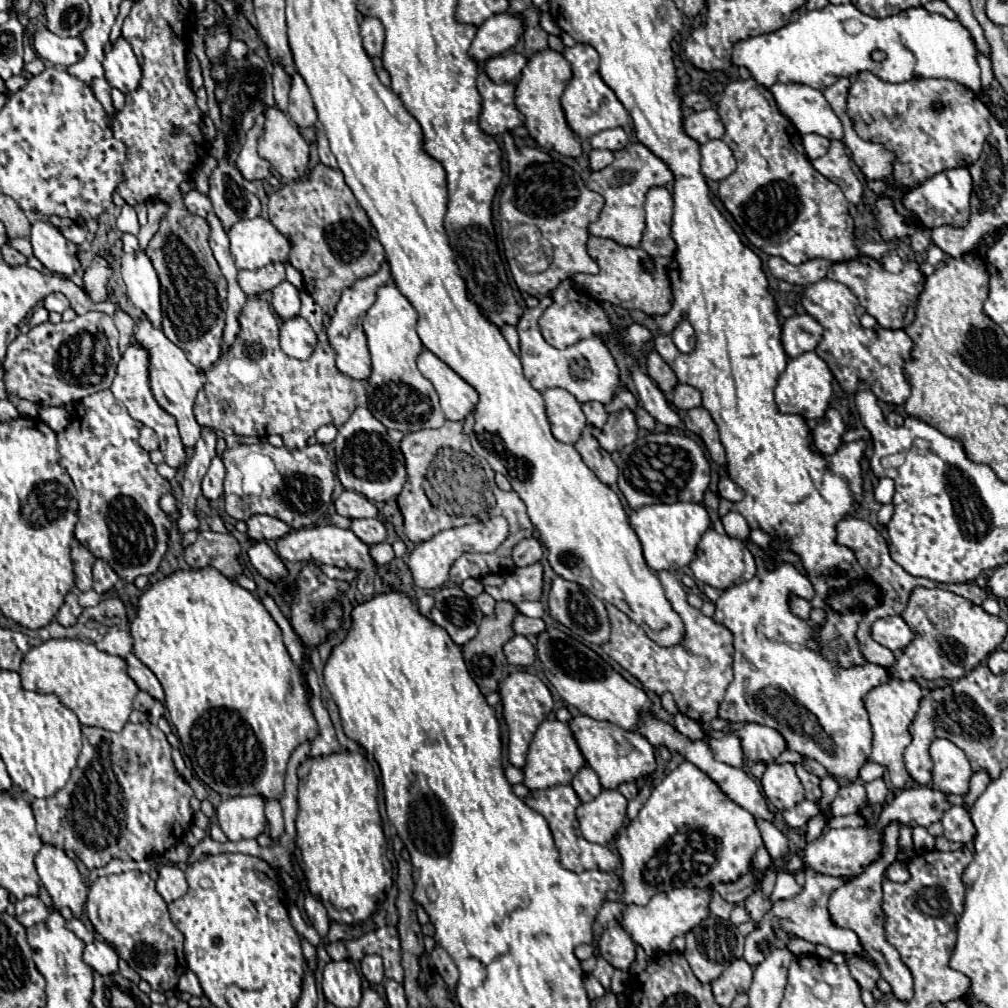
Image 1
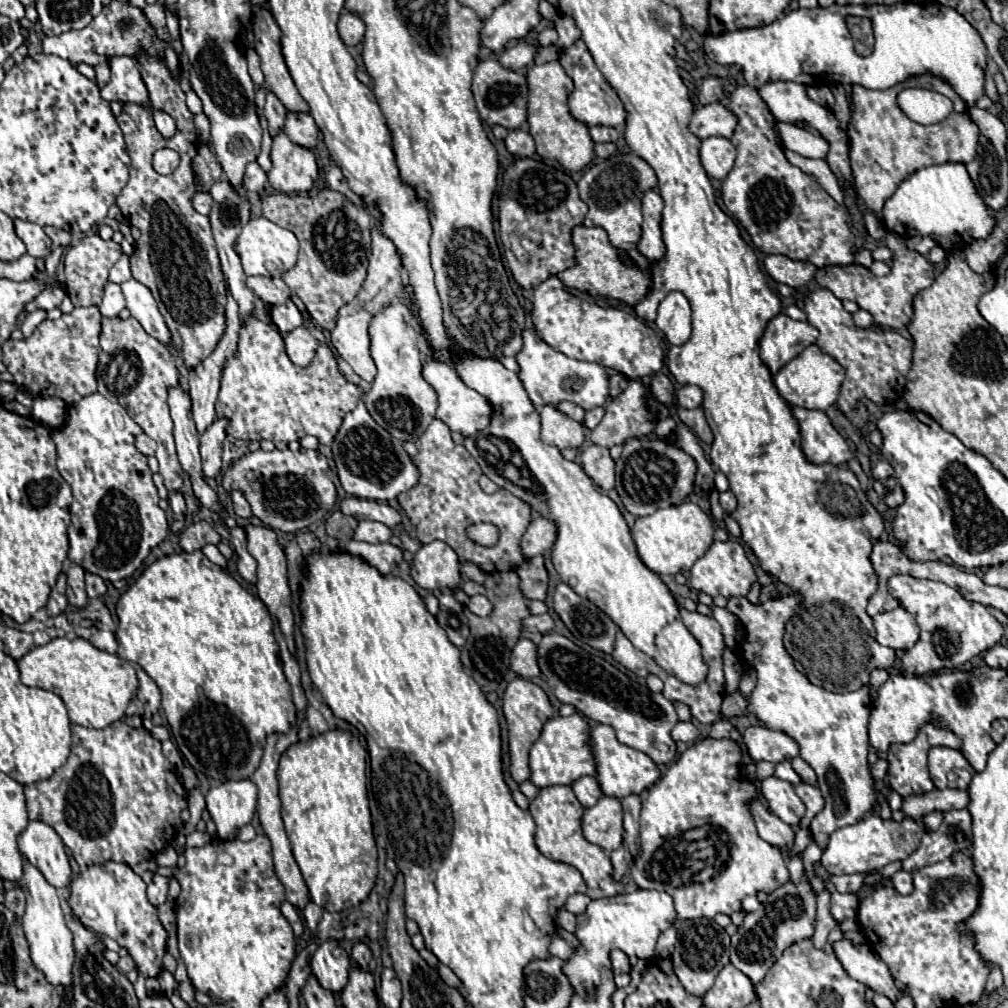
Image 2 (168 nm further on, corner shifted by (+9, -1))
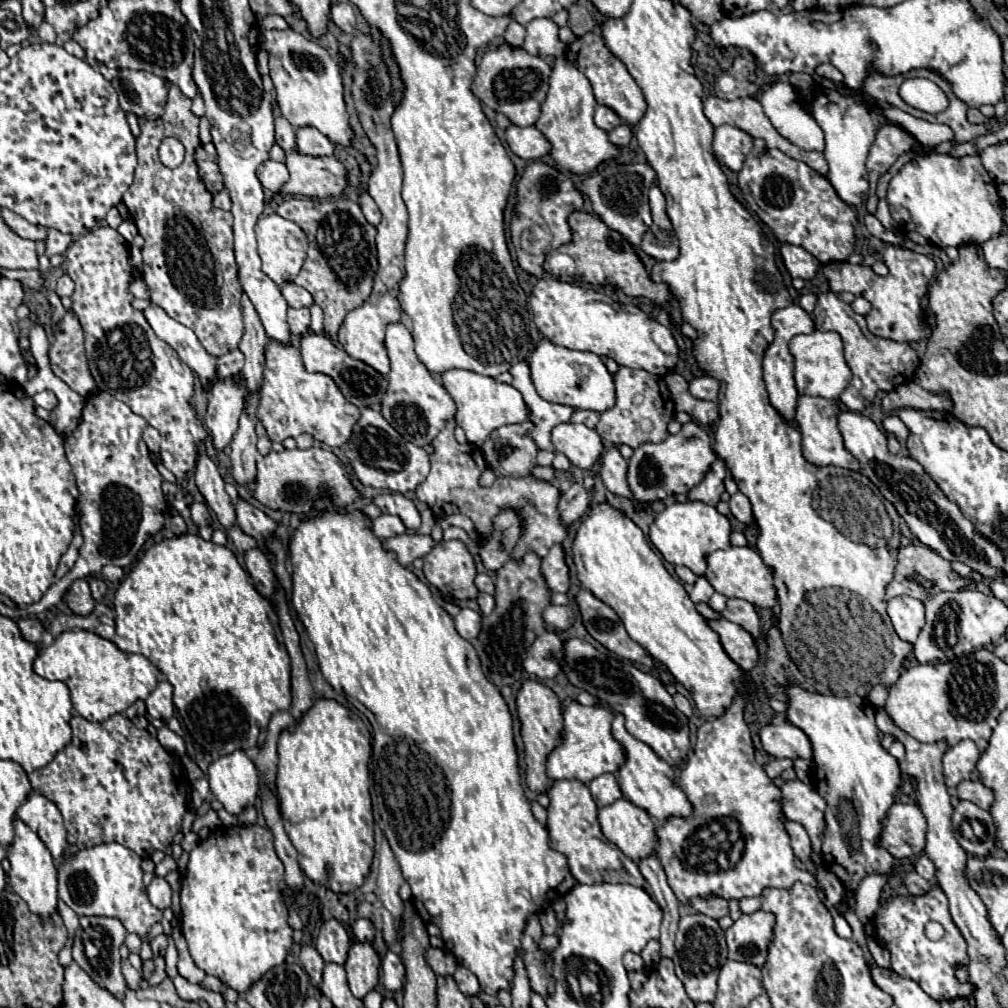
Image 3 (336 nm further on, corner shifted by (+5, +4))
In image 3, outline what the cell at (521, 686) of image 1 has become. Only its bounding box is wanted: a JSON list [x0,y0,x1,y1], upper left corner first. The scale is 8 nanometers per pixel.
[516,679,562,793]

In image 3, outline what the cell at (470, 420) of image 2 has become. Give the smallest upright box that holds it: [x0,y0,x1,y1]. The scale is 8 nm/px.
[440,369,528,445]

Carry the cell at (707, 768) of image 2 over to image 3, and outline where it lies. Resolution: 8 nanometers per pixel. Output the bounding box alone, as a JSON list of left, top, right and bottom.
[656,693,800,905]

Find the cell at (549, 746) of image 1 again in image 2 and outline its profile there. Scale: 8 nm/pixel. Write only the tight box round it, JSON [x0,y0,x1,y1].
[530,714,596,788]

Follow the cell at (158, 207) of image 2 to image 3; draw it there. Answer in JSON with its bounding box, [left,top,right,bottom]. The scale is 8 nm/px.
[124,81,242,355]

